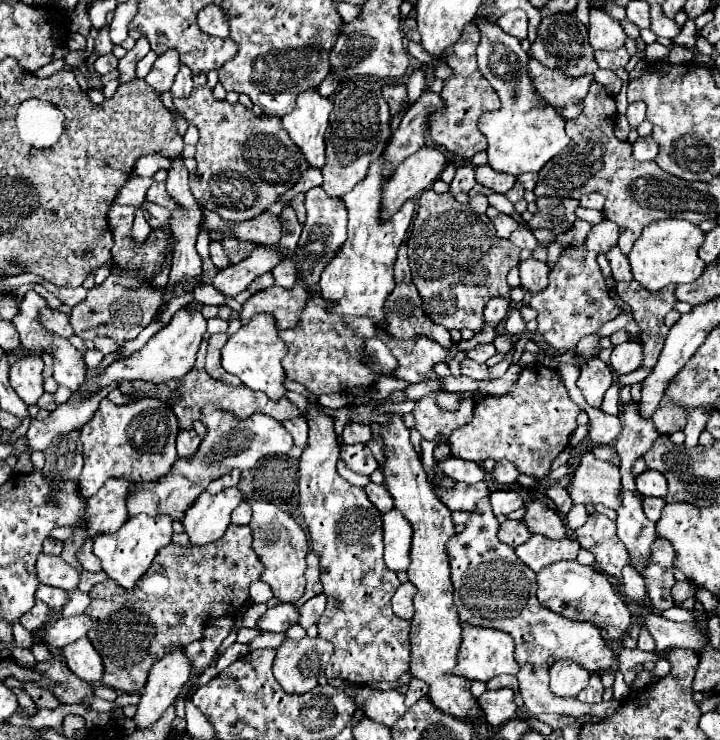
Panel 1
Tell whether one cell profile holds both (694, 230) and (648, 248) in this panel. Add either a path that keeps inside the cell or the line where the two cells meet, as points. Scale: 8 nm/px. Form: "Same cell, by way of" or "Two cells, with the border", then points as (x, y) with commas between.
Same cell, by way of (650, 250)

